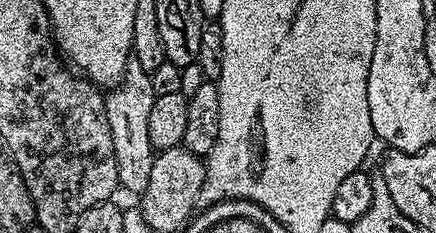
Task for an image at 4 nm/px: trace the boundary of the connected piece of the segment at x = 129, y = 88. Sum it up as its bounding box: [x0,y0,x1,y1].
[104,59,156,194]

